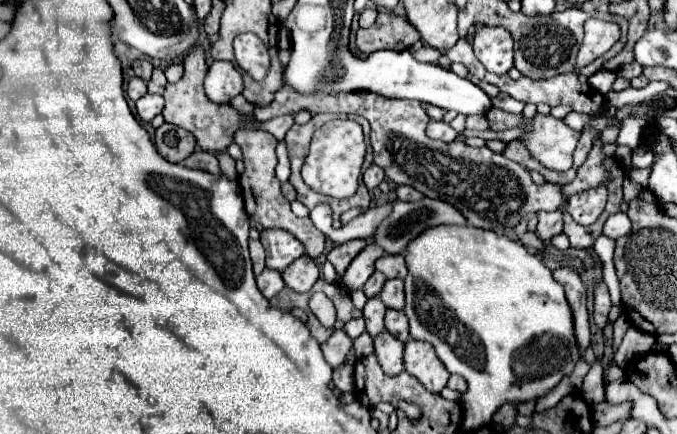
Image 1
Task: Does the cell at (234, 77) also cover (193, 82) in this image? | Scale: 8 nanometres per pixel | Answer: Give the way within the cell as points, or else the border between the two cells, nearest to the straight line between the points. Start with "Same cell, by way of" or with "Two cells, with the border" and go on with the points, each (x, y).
Two cells, with the border (209, 64), (206, 77), (204, 78), (205, 93), (207, 94), (207, 97), (209, 97), (209, 99), (213, 101), (213, 103), (228, 104)

